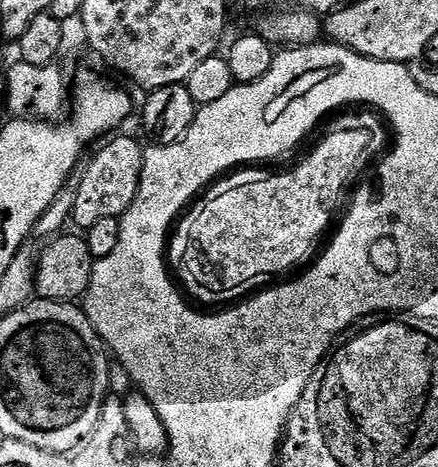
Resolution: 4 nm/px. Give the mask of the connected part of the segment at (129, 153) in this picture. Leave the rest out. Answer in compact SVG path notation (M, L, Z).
M114 138L110 139L112 142L108 146L98 147L100 150L96 152L95 159L88 164L83 179L78 179L79 195L74 217L79 218L83 228L91 227L110 217L122 219L123 213L133 204L139 191L144 147L139 146L135 138Z

